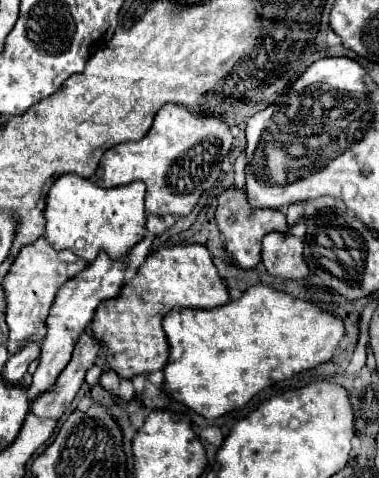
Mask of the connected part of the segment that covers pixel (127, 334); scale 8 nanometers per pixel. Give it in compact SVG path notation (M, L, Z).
M193 243L163 247L147 257L147 261L137 269L135 277L121 289L119 297L97 307L91 331L101 343L105 343L109 367L121 377L131 379L135 375L153 373L165 367L165 361L169 359L169 343L161 321L171 309L221 307L229 301L229 291L223 285L205 245Z

